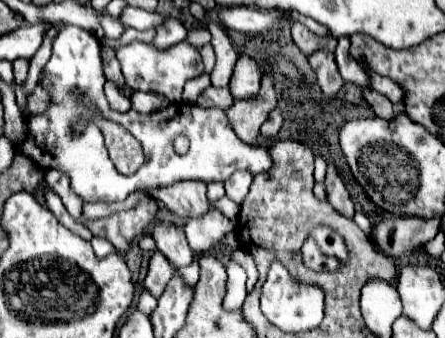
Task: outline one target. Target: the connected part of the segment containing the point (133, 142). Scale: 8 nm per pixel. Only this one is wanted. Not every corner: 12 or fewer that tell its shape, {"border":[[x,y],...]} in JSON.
{"border":[[98,117],[112,163],[132,175],[142,145],[122,126]]}

